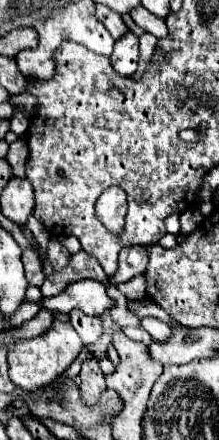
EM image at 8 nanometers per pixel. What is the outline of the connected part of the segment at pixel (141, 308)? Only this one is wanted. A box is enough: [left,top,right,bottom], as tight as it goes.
[128,300,177,328]

